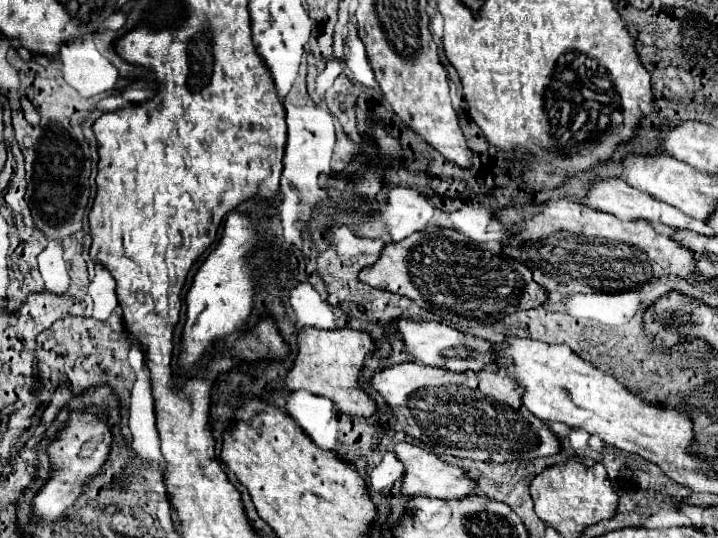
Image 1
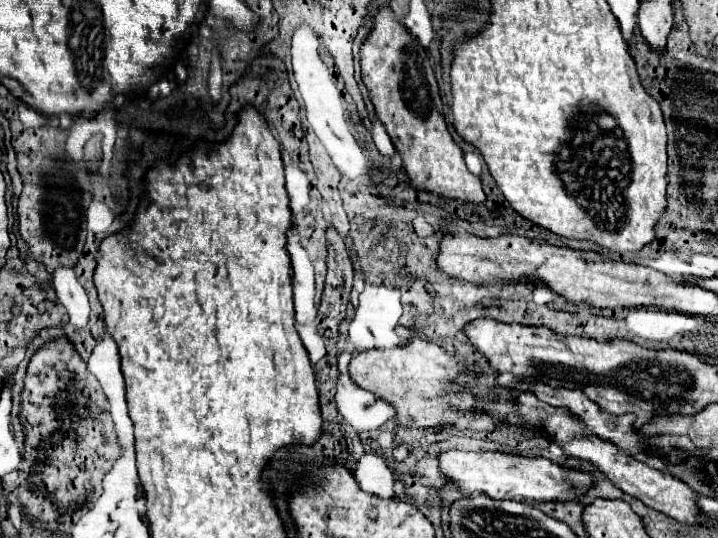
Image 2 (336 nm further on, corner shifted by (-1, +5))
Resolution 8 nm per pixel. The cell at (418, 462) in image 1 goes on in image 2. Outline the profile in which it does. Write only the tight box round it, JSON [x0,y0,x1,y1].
[440,452,592,500]

